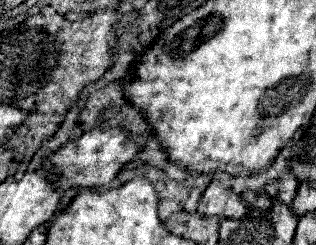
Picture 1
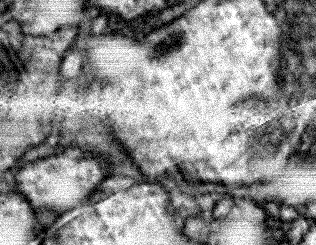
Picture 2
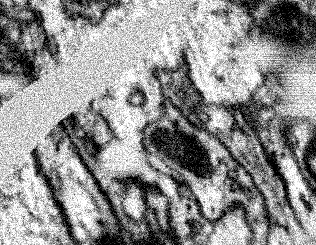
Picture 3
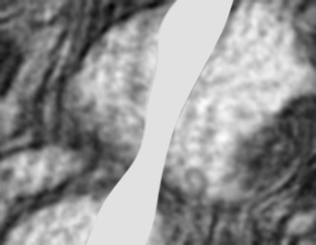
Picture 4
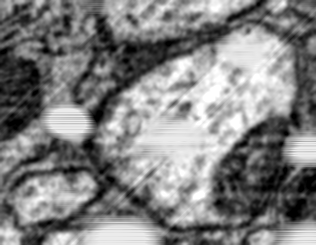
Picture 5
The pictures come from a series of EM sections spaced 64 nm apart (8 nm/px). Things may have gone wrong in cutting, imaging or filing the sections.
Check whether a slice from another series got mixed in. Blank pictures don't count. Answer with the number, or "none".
3

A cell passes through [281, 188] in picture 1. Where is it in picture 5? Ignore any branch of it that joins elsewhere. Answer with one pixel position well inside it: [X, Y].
[261, 242]

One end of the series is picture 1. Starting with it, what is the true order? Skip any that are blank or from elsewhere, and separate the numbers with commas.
1, 2, 4, 5

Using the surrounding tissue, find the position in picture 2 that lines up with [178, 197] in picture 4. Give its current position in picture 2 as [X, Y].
[180, 182]

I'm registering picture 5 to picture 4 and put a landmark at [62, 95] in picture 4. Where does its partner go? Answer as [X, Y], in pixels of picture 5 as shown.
[103, 124]

